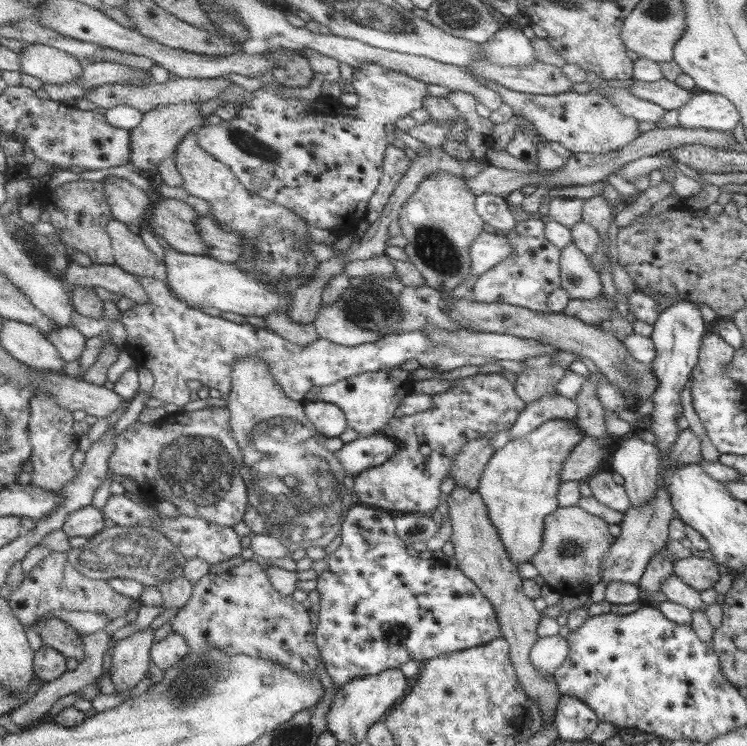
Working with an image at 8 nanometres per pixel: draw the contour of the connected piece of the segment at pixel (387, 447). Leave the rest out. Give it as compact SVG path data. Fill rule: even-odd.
M382 434L360 436L347 442L340 450L339 459L352 476L360 474L364 469L374 468L390 460L401 444Z

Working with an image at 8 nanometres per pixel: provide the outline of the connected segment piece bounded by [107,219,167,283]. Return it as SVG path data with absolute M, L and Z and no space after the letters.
M116 219L108 220L107 232L110 234L111 244L114 246L115 265L134 276L156 278L156 280L166 283L166 266L156 259L150 249L144 245L140 235L131 233L127 225Z

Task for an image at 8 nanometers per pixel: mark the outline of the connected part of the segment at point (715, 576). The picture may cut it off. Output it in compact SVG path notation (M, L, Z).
M695 555L675 560L673 573L698 592L714 588L722 575L720 566L714 560Z

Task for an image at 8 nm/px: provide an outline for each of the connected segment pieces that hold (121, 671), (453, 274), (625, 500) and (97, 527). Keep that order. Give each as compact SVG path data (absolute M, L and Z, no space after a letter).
M146 628L146 631L119 640L114 646L109 672L117 694L130 692L149 673L154 633L152 628Z
M438 172L426 176L402 206L397 221L407 240L404 250L428 287L440 292L453 290L471 277L470 248L484 231L483 218L476 213L476 198L463 177Z
M609 472L596 473L588 478L592 496L612 510L625 512L631 507L626 489L618 485Z
M90 504L70 514L63 524L63 531L69 538L84 536L84 538L90 539L106 528L104 524L108 524L104 513L100 508Z

